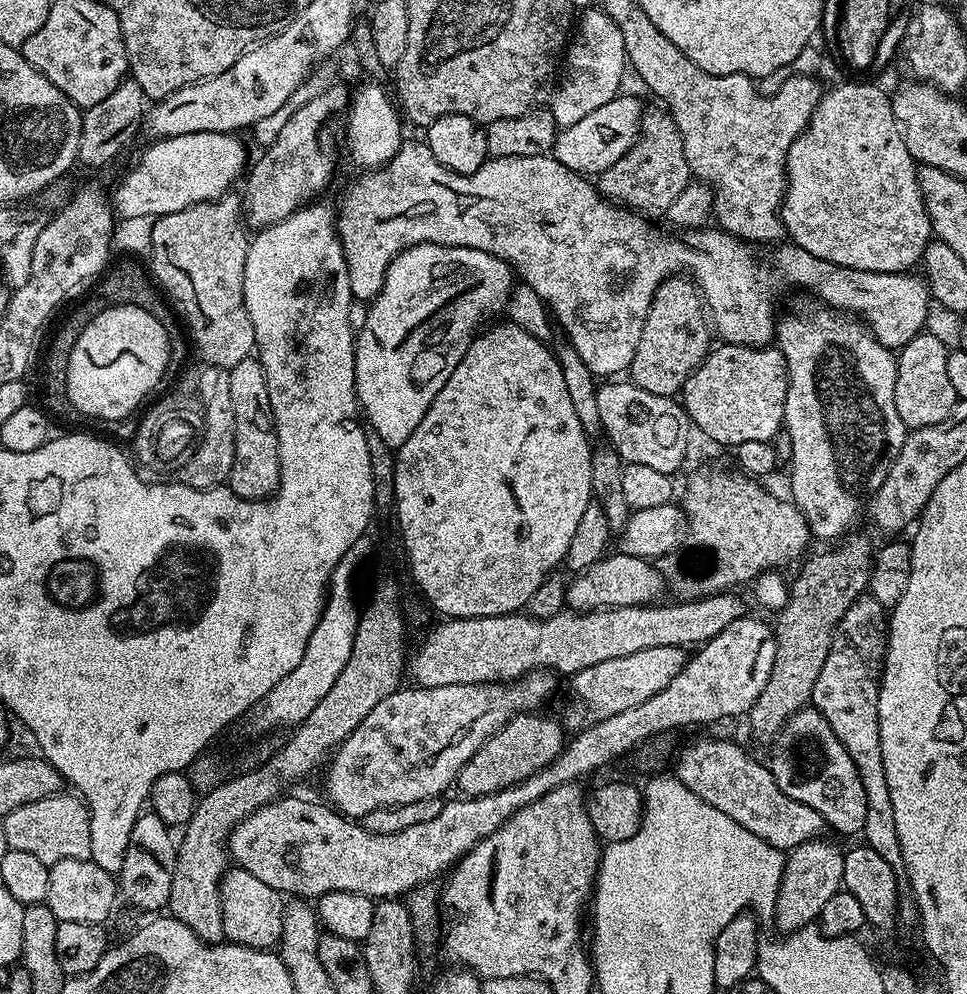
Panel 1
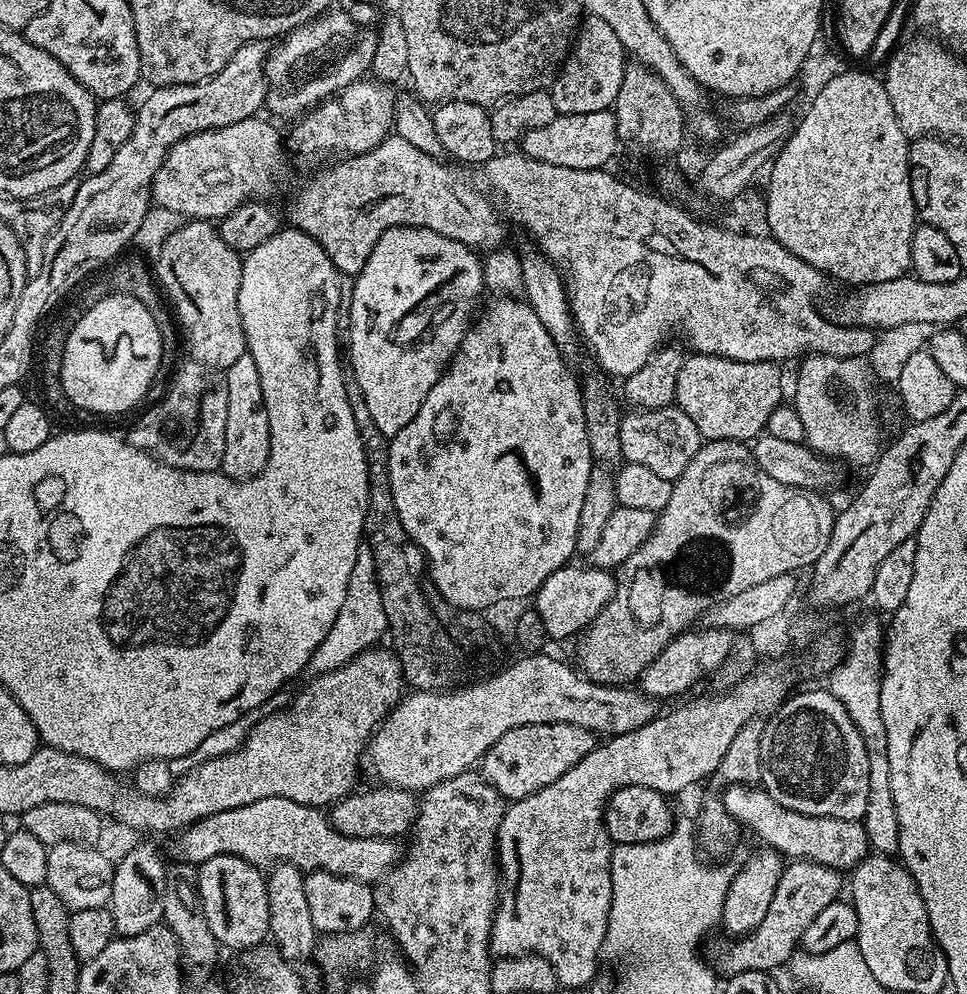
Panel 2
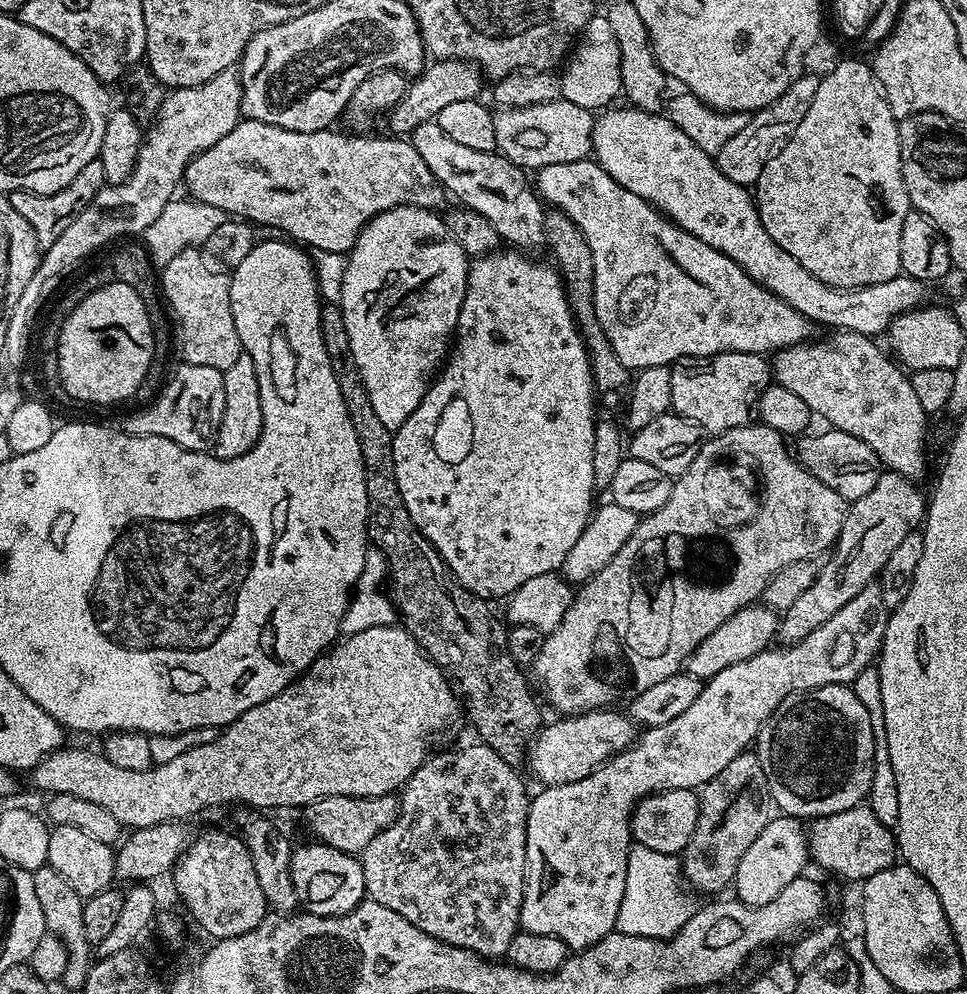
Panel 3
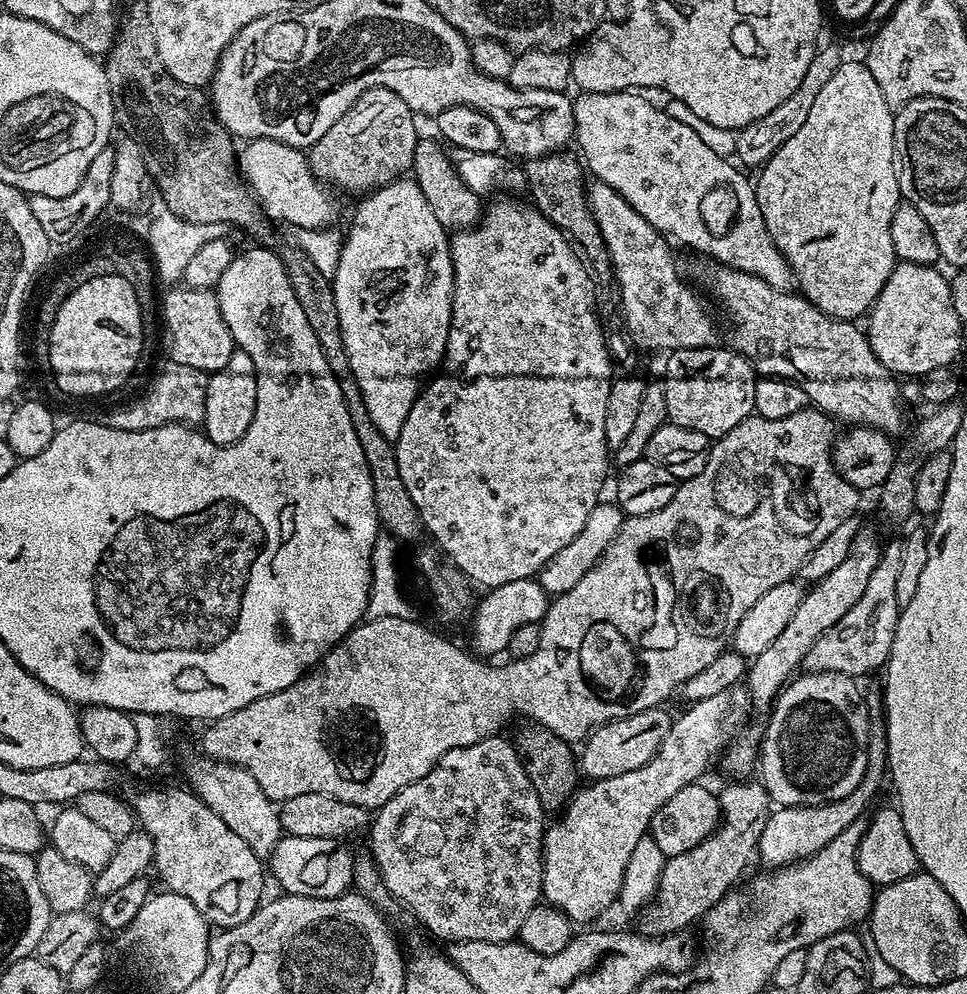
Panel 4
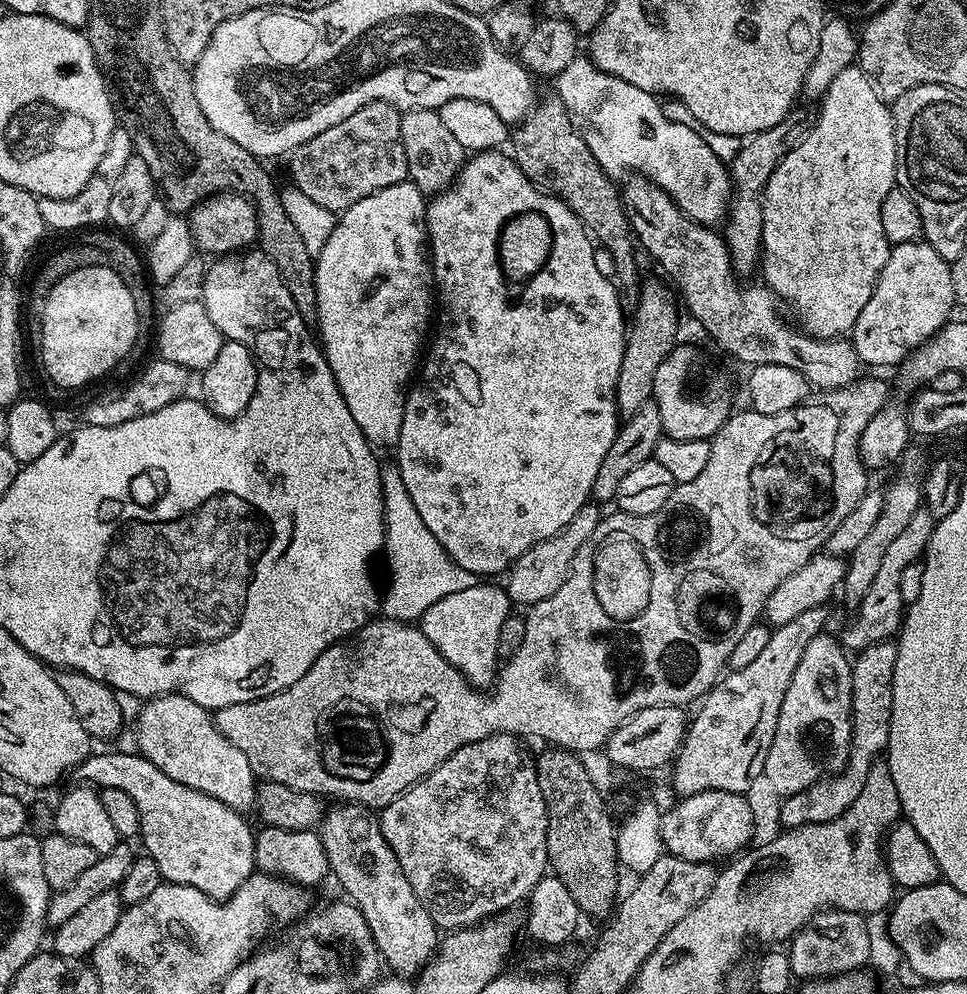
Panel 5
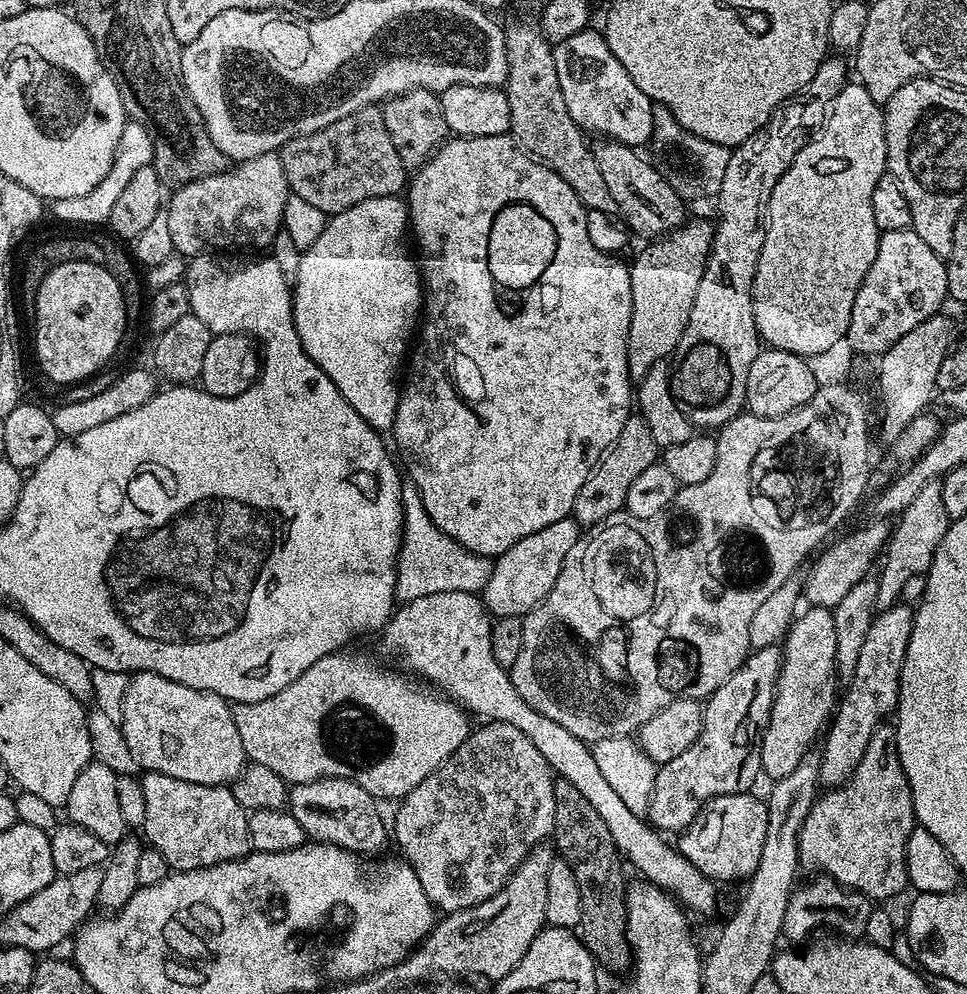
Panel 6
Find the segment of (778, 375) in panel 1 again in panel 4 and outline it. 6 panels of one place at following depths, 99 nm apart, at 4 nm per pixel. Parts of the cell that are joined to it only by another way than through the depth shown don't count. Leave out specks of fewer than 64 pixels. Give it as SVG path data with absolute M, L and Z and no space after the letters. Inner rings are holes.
M713 346L710 348L679 348L676 352L667 353L664 364L664 377L662 383L666 390L666 410L668 411L668 420L673 424L682 426L686 430L698 430L702 434L706 434L709 438L719 438L726 435L730 430L734 430L734 426L738 426L754 412L754 386L758 379L758 373L746 357L740 355L739 352L733 350L731 347Z

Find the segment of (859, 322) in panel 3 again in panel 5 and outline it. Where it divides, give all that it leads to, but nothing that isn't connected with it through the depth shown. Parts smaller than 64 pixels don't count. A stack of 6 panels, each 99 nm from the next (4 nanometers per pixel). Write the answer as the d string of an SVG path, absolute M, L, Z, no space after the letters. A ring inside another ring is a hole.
M577 54L566 70L554 77L554 84L555 95L566 106L570 122L574 122L580 137L590 146L590 154L598 158L598 166L609 177L635 174L653 180L699 224L716 226L725 219L733 190L729 165L706 146L695 127L670 122L653 93L638 90L638 86L630 86L630 82L622 82L614 74L606 74L584 54Z

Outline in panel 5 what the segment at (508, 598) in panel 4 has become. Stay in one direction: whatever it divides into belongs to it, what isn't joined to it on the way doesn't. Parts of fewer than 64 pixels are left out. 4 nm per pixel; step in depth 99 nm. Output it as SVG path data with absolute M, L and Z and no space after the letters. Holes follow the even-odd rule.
M478 582L470 586L470 590L461 590L459 594L446 594L446 598L438 598L430 610L426 610L420 615L418 627L434 642L434 646L452 665L463 674L465 680L473 688L488 690L493 687L494 681L498 675L498 663L501 659L498 650L498 634L502 634L502 622L513 611L514 605L508 599L508 593L503 587L500 588L496 582Z

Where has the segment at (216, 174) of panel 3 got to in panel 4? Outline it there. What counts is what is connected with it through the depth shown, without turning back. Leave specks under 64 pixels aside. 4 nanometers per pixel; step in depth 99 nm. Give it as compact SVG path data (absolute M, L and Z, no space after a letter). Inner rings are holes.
M250 140L243 147L238 152L239 175L243 183L254 193L256 203L268 215L269 220L273 222L285 220L296 228L304 228L303 230L325 229L337 223L335 220L340 216L340 200L336 196L339 195L331 187L317 180L310 170L307 155L301 149L291 148L289 144L277 140Z

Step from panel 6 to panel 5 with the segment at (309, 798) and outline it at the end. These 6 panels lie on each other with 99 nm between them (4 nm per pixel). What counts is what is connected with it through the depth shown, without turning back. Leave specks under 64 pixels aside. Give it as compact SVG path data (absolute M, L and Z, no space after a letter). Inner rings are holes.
M340 802L335 806L337 808L329 807L325 811L318 825L318 835L326 850L331 875L336 875L337 882L344 887L343 895L356 905L362 918L366 918L366 926L370 926L370 934L382 953L383 963L387 967L389 964L391 971L401 978L415 977L438 951L437 926L430 918L426 906L422 906L418 894L414 894L414 886L410 886L410 878L406 878L394 850L390 850L382 834L379 815L363 804Z

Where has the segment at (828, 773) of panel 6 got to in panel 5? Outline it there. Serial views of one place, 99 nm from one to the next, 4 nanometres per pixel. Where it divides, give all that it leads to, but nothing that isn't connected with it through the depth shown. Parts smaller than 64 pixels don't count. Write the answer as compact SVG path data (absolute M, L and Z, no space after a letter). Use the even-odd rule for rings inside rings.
M883 640L862 649L852 665L852 741L846 766L831 778L820 780L814 786L799 792L797 796L785 796L780 808L780 820L785 829L830 822L841 816L854 798L866 786L866 774L885 755L890 738L892 717L892 683L896 646L892 640Z

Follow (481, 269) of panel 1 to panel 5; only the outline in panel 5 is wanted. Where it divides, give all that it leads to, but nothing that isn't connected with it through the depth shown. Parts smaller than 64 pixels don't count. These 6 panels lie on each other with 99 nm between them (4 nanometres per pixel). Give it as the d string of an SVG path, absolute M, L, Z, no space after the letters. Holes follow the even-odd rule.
M411 180L386 186L386 190L378 190L378 194L370 194L370 198L362 198L362 202L354 202L354 206L339 213L333 233L321 252L314 256L314 324L317 324L318 343L338 382L342 398L346 398L346 406L350 406L350 415L354 417L354 422L358 422L358 430L362 430L368 443L376 450L395 449L402 434L406 393L422 356L420 343L424 340L428 319L434 316L434 281L428 247L427 213L425 193L420 192Z

